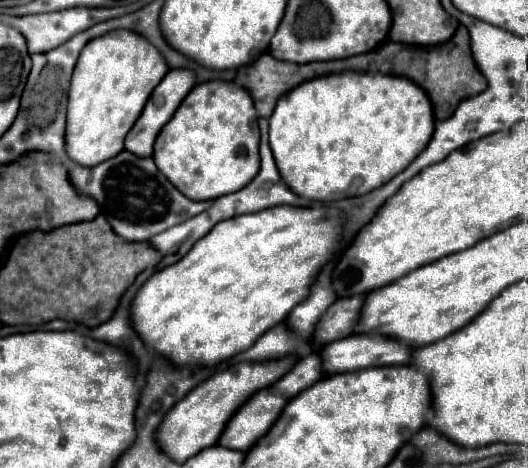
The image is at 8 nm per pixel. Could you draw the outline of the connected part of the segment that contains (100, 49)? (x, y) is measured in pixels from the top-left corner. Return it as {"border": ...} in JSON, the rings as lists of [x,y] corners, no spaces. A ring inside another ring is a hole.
{"border":[[[111,31],[83,47],[69,81],[65,151],[81,167],[95,167],[123,151],[123,139],[141,115],[151,91],[167,73],[159,51],[141,35]]]}

